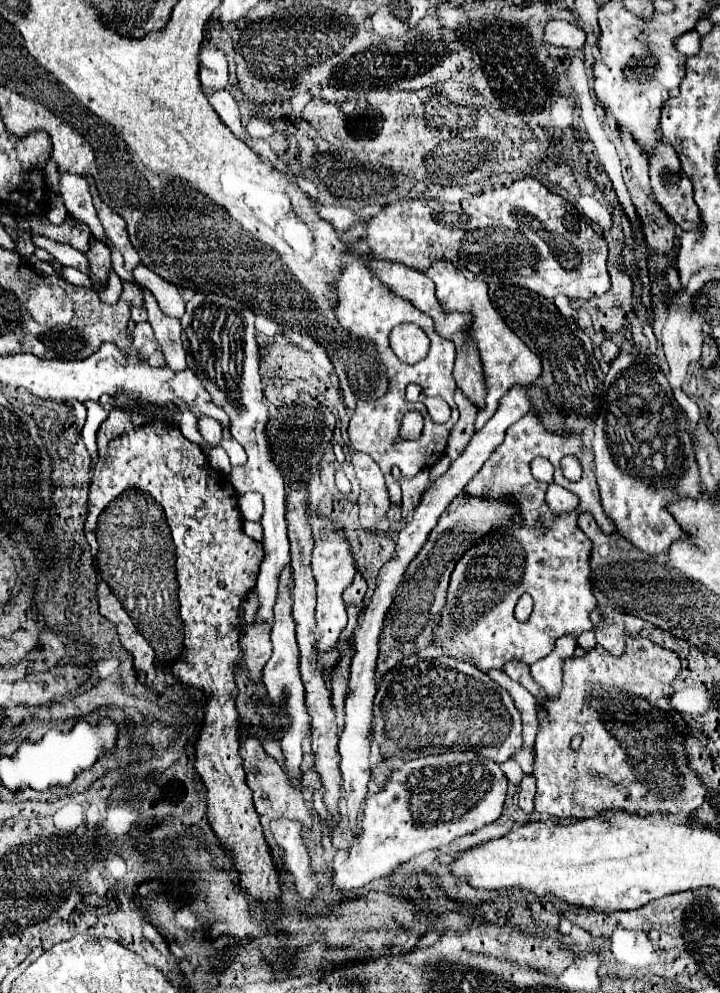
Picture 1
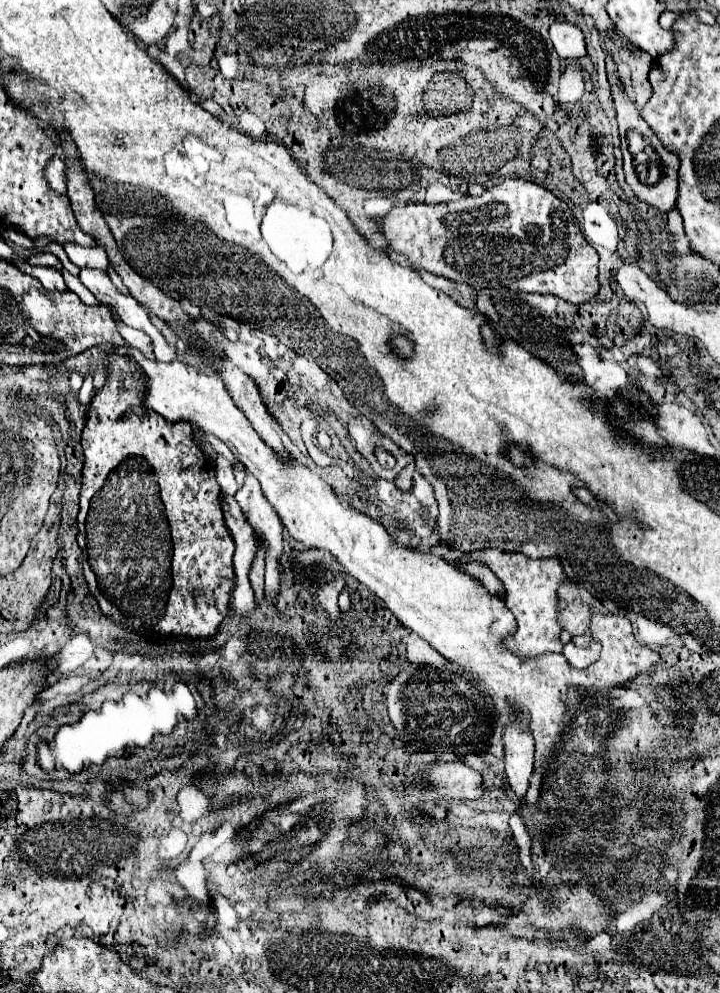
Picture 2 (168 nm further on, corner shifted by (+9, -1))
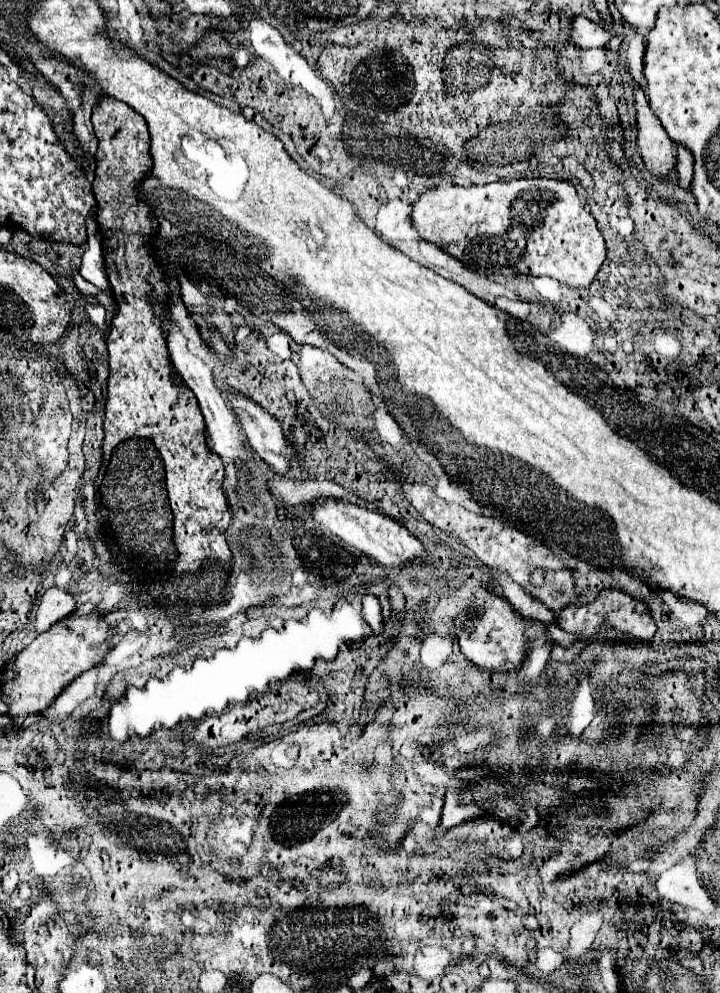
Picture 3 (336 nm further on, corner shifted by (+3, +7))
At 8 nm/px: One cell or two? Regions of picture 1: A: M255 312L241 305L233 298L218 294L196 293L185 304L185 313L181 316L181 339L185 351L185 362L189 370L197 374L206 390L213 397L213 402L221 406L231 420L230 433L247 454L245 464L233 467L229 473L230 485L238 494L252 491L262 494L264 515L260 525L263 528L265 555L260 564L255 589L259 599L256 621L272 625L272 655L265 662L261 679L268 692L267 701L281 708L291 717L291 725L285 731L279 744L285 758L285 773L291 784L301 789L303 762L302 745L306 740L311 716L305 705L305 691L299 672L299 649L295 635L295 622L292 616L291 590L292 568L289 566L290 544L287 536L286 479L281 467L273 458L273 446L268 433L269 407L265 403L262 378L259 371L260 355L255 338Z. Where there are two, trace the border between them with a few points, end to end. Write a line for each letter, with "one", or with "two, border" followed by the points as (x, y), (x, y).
A: two, border (288, 565), (286, 564), (277, 576), (277, 588), (272, 609), (272, 625)

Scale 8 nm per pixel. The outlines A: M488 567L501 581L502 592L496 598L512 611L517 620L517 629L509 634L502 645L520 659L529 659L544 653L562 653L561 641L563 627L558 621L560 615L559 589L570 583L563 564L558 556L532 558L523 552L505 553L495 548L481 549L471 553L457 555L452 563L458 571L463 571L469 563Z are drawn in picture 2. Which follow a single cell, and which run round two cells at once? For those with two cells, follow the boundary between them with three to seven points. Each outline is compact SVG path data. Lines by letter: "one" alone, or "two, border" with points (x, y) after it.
A: one

